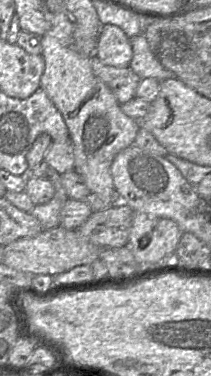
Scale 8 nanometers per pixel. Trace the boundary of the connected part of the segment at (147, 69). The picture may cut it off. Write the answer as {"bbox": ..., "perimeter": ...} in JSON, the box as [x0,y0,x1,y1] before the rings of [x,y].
{"bbox":[129,34,174,82],"perimeter":[[[143,34],[130,38],[133,56],[129,67],[141,79],[154,78],[159,82],[174,77],[173,72],[164,68],[150,50],[147,39]]]}

